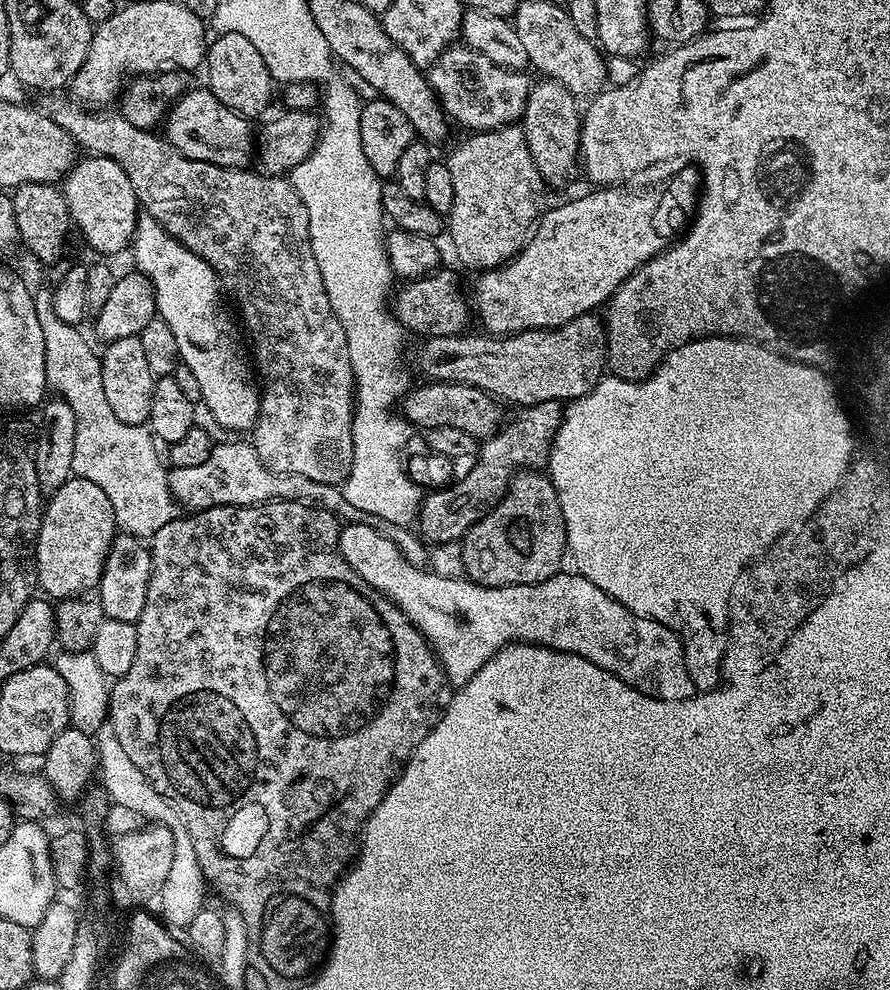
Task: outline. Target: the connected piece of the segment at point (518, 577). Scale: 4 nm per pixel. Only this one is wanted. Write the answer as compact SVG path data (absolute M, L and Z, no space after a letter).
M521 470L512 477L504 497L464 535L460 544L467 579L483 588L546 582L561 571L568 539L562 506L549 477L540 470Z

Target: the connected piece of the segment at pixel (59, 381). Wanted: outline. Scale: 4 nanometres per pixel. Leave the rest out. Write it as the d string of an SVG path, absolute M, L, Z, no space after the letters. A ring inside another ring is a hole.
M40 296L40 300L33 302L44 337L47 387L55 389L74 411L73 475L86 478L105 491L121 533L151 538L180 514L180 506L172 497L169 473L156 450L158 442L152 429L145 424L121 422L115 417L103 393L100 356L92 350L82 330L58 318L52 296Z

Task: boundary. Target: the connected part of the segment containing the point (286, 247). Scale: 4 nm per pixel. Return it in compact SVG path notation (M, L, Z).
M64 100L54 101L52 108L47 109L48 117L58 126L62 126L62 130L69 132L85 153L93 156L105 156L118 162L118 166L122 166L122 170L126 170L126 178L130 178L130 186L134 186L137 205L143 211L145 208L148 211L145 213L151 219L159 222L175 240L182 242L186 246L186 250L198 254L198 258L206 261L220 277L223 287L227 291L228 288L232 291L232 296L236 299L241 314L244 315L244 324L248 327L249 337L247 336L247 339L250 341L250 356L254 361L259 383L262 385L260 413L256 419L256 425L250 430L250 443L256 449L258 458L275 473L293 472L293 474L313 479L314 482L343 485L344 480L348 477L349 469L352 468L354 452L354 438L352 437L354 381L350 366L350 354L346 346L346 330L342 330L342 322L338 322L338 314L334 314L334 306L330 306L330 298L326 294L326 286L322 282L322 270L318 270L318 258L314 258L314 250L310 246L310 218L306 214L306 206L302 202L302 198L298 198L298 190L294 190L291 179L284 176L266 176L256 170L223 168L222 166L214 166L210 162L198 162L194 158L186 158L178 149L173 148L163 135L146 128L133 126L131 122L126 122L126 118L120 116L119 111L93 110L79 102L71 103L67 104Z

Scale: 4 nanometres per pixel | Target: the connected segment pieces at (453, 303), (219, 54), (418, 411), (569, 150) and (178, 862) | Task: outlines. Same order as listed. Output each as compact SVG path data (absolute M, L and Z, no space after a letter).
M441 267L427 276L407 281L404 289L394 296L394 315L396 321L409 333L417 332L420 338L430 336L458 336L465 331L470 320L470 300L460 289L460 280L450 269Z
M221 32L217 40L207 45L206 69L208 80L206 87L215 94L218 102L238 115L253 118L272 100L274 81L270 70L266 70L266 62L262 62L262 54L250 43L250 38L242 38L237 32Z
M424 382L421 388L415 388L413 387L403 397L402 415L409 424L417 429L427 430L450 426L454 430L466 430L466 434L475 436L477 441L483 442L488 437L496 435L502 427L502 421L505 419L503 410L505 411L505 409L502 407L501 401L474 386Z
M539 79L527 95L521 128L526 137L527 149L534 158L540 176L549 187L568 183L578 172L580 153L580 122L582 110L577 97L557 80Z
M107 722L102 725L94 737L94 743L96 745L100 785L107 792L111 803L137 811L138 814L142 814L145 820L166 826L173 835L173 863L170 865L169 875L167 875L165 885L162 886L158 897L161 908L159 911L169 927L176 930L185 929L206 902L204 900L206 881L201 873L201 867L198 866L198 858L195 853L193 838L190 837L190 832L187 829L187 821L180 808L176 806L176 801L159 794L158 790L155 790L151 782L142 774L142 770L138 769L138 766L127 757L126 750L123 750L122 744L118 742L111 723Z

